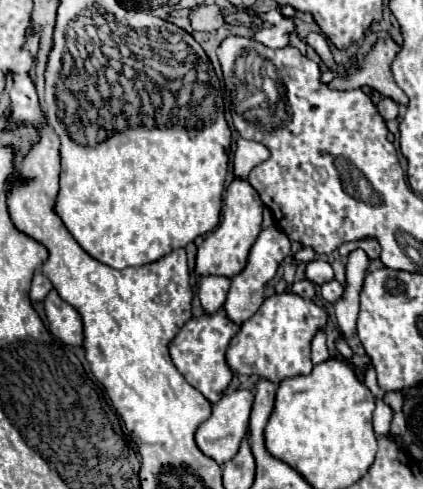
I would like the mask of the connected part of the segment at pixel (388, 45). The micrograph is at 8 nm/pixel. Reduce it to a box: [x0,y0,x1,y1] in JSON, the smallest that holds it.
[331,38,407,104]

